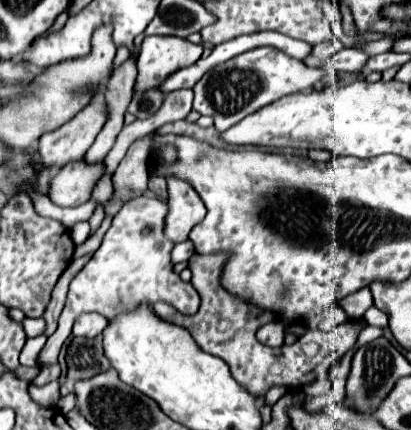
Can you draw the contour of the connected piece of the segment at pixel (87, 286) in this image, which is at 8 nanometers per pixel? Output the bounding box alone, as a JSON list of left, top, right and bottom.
[38,197,200,365]

